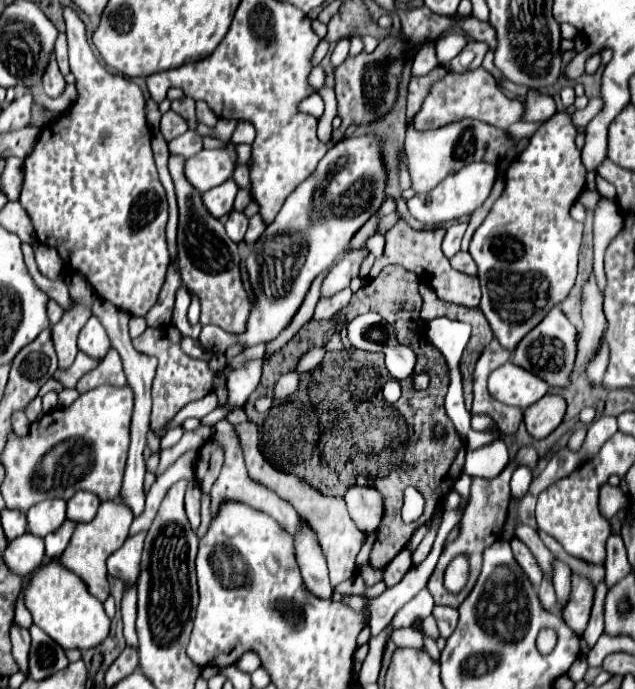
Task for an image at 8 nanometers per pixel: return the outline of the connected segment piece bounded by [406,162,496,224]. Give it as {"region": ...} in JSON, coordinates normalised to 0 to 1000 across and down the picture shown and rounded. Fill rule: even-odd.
{"region":[[[743,235],[724,244],[724,250],[715,250],[712,255],[699,258],[680,279],[671,282],[655,282],[646,287],[643,308],[665,325],[690,325],[690,322],[706,322],[706,319],[721,319],[728,313],[743,311],[750,302],[762,296],[769,282],[775,279],[781,261],[781,238],[775,235]]]}

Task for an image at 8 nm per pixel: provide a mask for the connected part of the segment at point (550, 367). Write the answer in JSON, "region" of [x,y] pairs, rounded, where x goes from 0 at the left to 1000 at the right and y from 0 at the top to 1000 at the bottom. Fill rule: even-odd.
{"region":[[[869,447],[869,453],[863,453],[863,459],[838,482],[831,482],[831,488],[825,488],[819,505],[813,505],[813,514],[806,514],[806,525],[850,546],[869,563],[891,563],[907,525],[907,499],[910,479],[898,470],[882,447]]]}

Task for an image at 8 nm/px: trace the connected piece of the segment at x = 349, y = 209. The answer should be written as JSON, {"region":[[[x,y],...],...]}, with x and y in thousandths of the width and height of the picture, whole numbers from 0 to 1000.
{"region":[[[545,200],[523,212],[501,244],[454,284],[431,322],[394,357],[387,372],[400,441],[381,485],[321,473],[312,493],[324,508],[353,514],[359,505],[394,505],[428,496],[463,462],[501,398],[517,392],[545,363],[561,334],[605,290],[605,244],[592,200]]]}

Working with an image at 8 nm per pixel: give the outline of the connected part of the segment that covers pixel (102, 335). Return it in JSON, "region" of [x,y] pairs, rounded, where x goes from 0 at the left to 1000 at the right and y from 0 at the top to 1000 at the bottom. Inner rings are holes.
{"region":[[[142,462],[132,476],[126,479],[126,488],[123,488],[123,505],[129,511],[135,511],[139,517],[145,520],[164,520],[170,505],[173,505],[173,493],[170,493],[170,485],[164,479],[164,473],[151,464],[151,462]]]}

